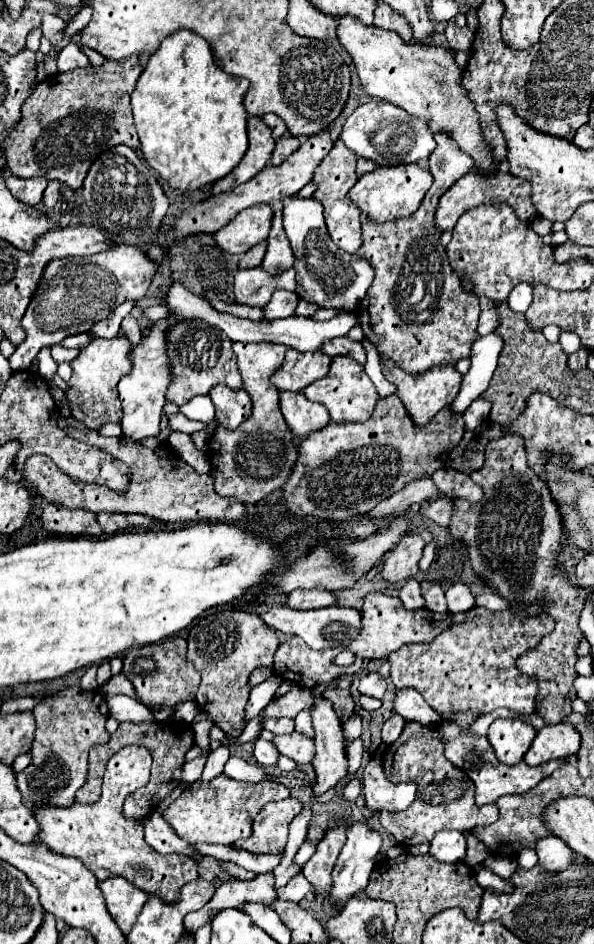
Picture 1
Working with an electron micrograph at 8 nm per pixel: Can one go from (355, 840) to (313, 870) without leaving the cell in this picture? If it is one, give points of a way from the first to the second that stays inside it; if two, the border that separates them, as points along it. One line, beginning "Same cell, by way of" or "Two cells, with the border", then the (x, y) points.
Two cells, with the border (328, 899), (330, 891), (332, 890), (332, 871), (334, 870), (340, 851), (342, 850), (342, 847), (345, 843), (345, 832), (347, 829), (347, 824)

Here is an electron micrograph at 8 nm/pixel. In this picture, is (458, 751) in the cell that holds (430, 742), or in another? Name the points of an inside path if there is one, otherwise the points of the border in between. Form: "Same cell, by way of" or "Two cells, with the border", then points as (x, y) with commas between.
Two cells, with the border (437, 726), (444, 742), (443, 752), (446, 759), (452, 765), (461, 769), (474, 782), (475, 802), (479, 806), (496, 804)

